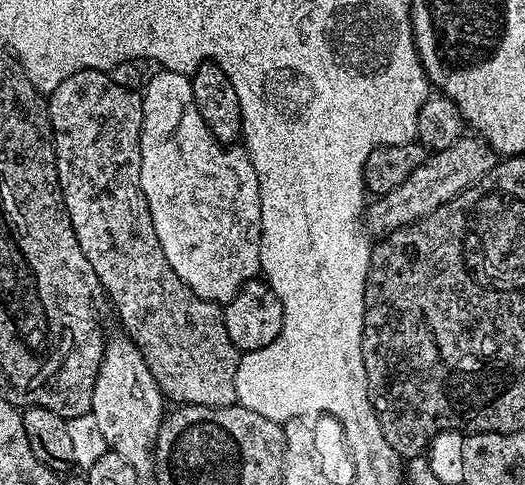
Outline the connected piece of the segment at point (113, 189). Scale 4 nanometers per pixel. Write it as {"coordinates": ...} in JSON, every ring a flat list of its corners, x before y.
{"coordinates":[[81,70,77,74,69,74,69,78,65,78,65,82,61,82,61,86,57,86,57,90,53,90,46,97,47,113,51,119,50,138,55,142,55,169,59,175,59,189,63,192,63,201,67,207,73,230,77,234,77,242,81,246,85,258,89,258,89,266,93,266,95,271,98,287,100,289,103,287,107,291,107,296,111,299,111,304,115,307,120,322,123,323,122,331,139,348,164,397,168,401,176,400,174,403,179,406,192,404,193,406,227,408,236,403,235,375,241,353,238,348,233,346,233,342,225,330,223,308,205,298,197,298,197,294,193,294,193,290,189,290,189,286,185,286,185,282,181,282,181,278,177,278,173,266,169,266,169,258,165,258,165,250,161,250,161,242,157,242,157,230,153,230,153,218,149,214,147,200,143,197,143,191,139,185,139,171,141,170,139,139,143,121,143,98,138,91,134,92,133,89,127,87,126,83,119,83,106,72]]}

